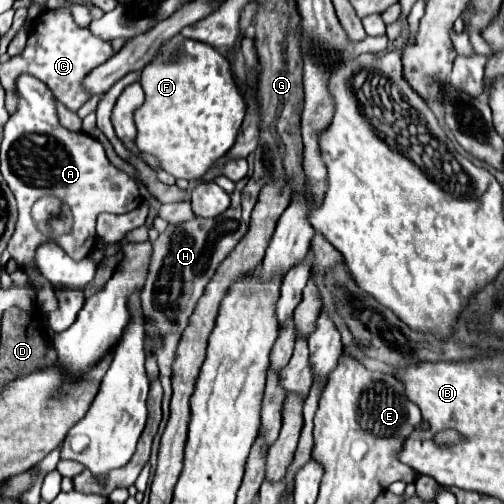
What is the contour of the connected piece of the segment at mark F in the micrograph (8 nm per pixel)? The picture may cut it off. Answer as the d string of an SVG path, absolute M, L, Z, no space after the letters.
M176 34L162 46L162 54L142 70L140 82L146 92L146 100L134 114L138 128L136 146L140 152L160 158L162 170L166 170L174 178L196 180L220 156L224 156L228 148L232 148L244 120L246 102L234 84L230 62L216 48L200 44L196 40L186 40L184 36Z

